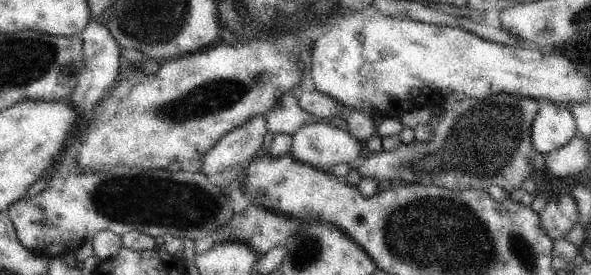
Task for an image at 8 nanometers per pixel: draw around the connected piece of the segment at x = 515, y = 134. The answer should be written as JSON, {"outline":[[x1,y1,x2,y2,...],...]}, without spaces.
{"outline":[[499,94,485,99,465,98,455,107,447,110,439,122,434,122,436,132,430,142,416,141,415,145,402,145,393,152,373,153,360,165,363,178,375,178,378,183,399,179,403,184,440,186,445,189,464,192,465,190,487,190,498,185,510,194,522,187,523,181,532,177,535,151,531,141,531,128,540,102,529,98]]}

